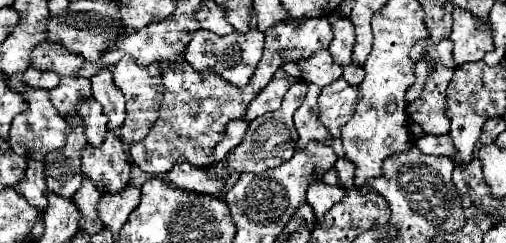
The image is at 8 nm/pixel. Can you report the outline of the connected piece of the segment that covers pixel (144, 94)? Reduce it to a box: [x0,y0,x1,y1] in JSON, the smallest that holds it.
[110,55,164,142]

